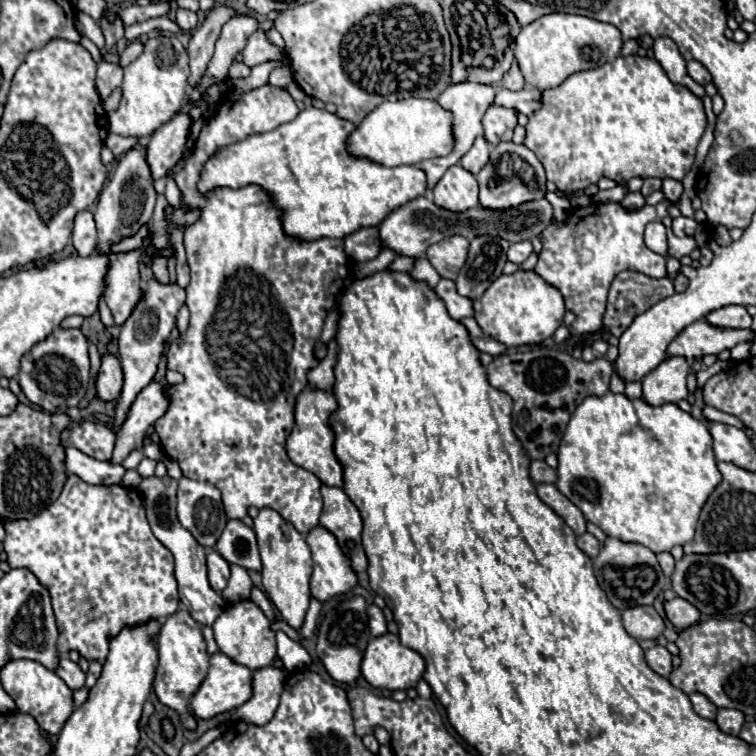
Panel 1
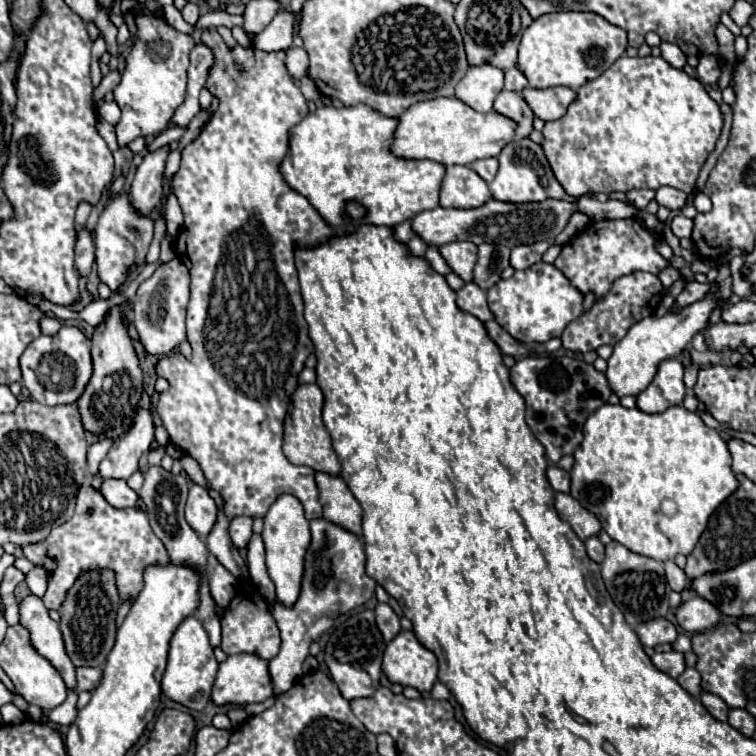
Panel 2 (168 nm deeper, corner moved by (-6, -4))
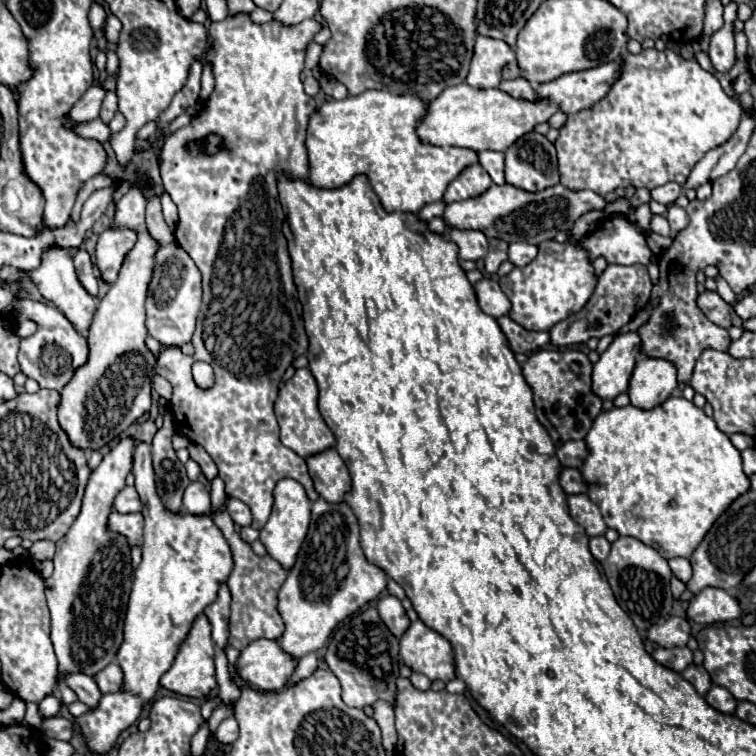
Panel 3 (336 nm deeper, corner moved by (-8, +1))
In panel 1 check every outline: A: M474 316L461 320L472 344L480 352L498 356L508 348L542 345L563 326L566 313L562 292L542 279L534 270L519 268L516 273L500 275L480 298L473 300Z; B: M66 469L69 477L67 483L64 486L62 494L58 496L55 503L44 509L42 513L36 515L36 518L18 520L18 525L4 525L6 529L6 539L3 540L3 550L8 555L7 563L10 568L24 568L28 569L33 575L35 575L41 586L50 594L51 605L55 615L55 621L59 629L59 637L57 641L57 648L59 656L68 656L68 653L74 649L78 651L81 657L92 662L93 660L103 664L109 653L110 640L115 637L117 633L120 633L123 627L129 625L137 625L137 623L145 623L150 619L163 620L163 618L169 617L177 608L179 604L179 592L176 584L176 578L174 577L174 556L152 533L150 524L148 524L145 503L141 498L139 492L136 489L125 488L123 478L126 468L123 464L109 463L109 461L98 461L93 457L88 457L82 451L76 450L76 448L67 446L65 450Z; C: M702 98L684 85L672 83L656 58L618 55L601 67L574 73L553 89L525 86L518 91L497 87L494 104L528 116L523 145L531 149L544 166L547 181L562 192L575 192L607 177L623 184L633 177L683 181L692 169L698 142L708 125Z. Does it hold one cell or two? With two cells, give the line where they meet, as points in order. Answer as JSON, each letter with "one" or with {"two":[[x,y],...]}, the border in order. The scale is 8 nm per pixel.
{"A":{"two":[[474,316],[476,322],[487,334],[509,347]]},"B":{"two":[[69,474],[76,474],[90,484],[121,485],[124,487]]},"C":{"two":[[543,90],[540,108],[534,110],[528,116]]}}

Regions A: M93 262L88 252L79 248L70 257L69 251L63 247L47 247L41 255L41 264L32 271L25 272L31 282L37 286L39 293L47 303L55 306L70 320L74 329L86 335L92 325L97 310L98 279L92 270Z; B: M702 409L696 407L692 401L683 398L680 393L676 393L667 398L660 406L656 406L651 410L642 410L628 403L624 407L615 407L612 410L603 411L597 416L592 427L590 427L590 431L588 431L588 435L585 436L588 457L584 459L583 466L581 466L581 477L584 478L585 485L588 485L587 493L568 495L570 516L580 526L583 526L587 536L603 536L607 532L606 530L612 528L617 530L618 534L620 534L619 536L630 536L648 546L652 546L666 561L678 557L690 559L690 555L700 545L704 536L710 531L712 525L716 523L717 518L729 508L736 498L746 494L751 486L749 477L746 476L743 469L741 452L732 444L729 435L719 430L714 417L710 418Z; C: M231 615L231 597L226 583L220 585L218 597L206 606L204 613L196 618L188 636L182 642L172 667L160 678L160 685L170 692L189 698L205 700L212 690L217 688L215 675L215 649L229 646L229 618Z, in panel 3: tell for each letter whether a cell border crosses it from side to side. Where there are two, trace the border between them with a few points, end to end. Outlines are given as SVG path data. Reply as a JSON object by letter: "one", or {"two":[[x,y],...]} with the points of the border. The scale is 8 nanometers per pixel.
{"A":{"two":[[73,259],[75,276],[79,283],[95,298]]},"B":{"two":[[587,493],[588,497],[599,509],[601,517],[608,528]]},"C":{"two":[[204,613],[211,626],[210,634],[216,647]]}}

